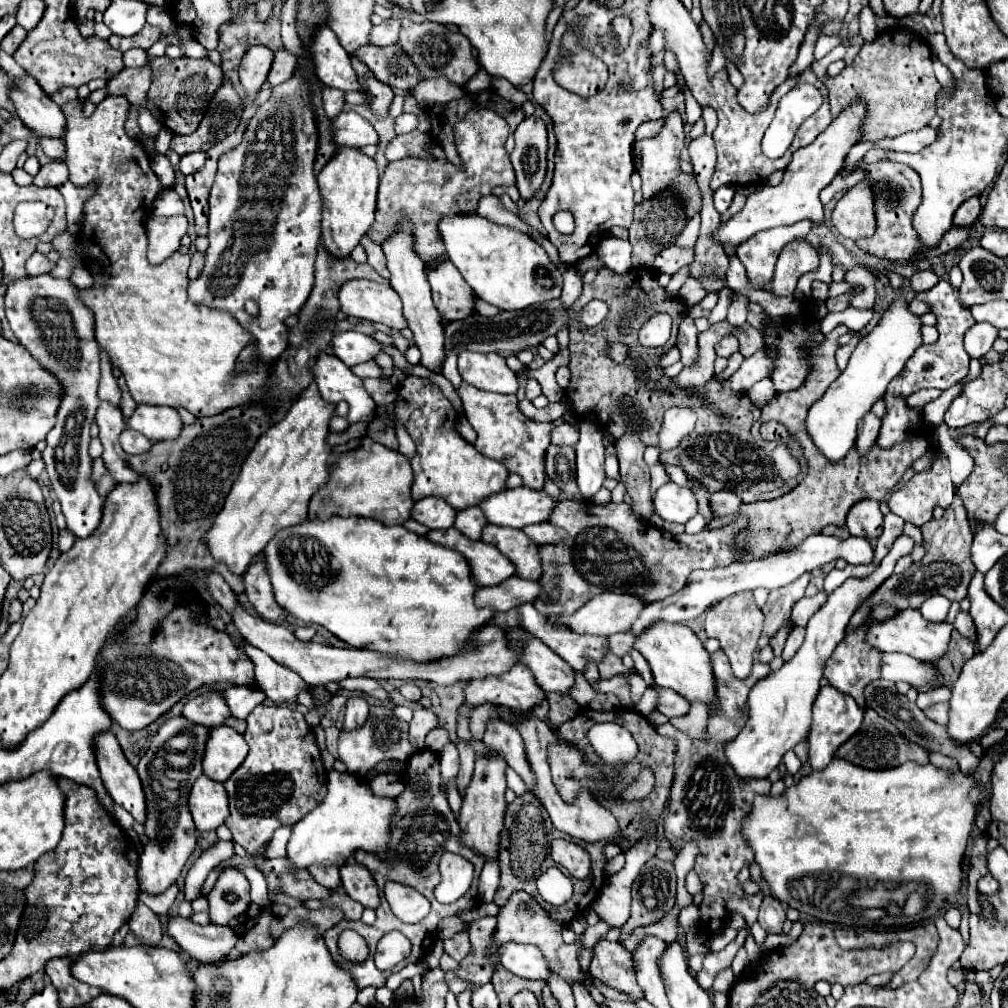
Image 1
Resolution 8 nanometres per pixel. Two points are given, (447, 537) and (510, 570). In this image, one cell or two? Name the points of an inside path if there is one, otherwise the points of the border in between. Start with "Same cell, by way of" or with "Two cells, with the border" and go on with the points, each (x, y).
Same cell, by way of (505, 570)

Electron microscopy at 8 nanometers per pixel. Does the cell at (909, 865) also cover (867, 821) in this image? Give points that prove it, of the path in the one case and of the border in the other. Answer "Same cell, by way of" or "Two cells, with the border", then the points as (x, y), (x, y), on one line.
Same cell, by way of (888, 841)

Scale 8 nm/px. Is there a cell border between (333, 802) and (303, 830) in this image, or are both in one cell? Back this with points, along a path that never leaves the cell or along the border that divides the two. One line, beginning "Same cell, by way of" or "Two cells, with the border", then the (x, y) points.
Same cell, by way of (323, 820)

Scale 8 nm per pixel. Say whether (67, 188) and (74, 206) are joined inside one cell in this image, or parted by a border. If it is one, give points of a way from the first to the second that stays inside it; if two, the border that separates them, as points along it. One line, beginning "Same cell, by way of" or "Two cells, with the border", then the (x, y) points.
Same cell, by way of (71, 197)

